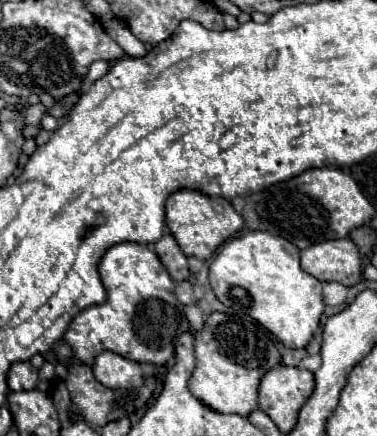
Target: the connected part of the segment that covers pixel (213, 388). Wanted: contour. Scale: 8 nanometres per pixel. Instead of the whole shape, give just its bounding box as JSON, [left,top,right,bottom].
[188,313,280,417]

